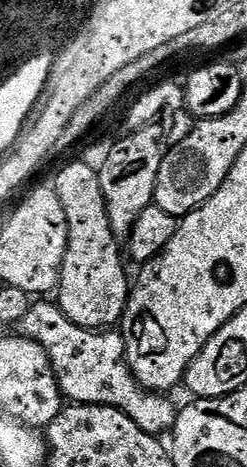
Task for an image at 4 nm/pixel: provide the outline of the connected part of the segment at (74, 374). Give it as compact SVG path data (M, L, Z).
M38 301L31 305L28 313L24 313L20 330L25 338L36 341L46 350L54 376L58 378L58 387L71 404L91 403L97 407L114 407L118 411L123 411L132 421L136 421L140 429L144 429L149 435L155 437L162 437L165 431L166 434L173 432L174 423L178 420L179 408L174 407L173 401L165 394L149 391L138 384L138 378L134 376L126 360L126 337L121 330L95 329L76 325L54 301Z

